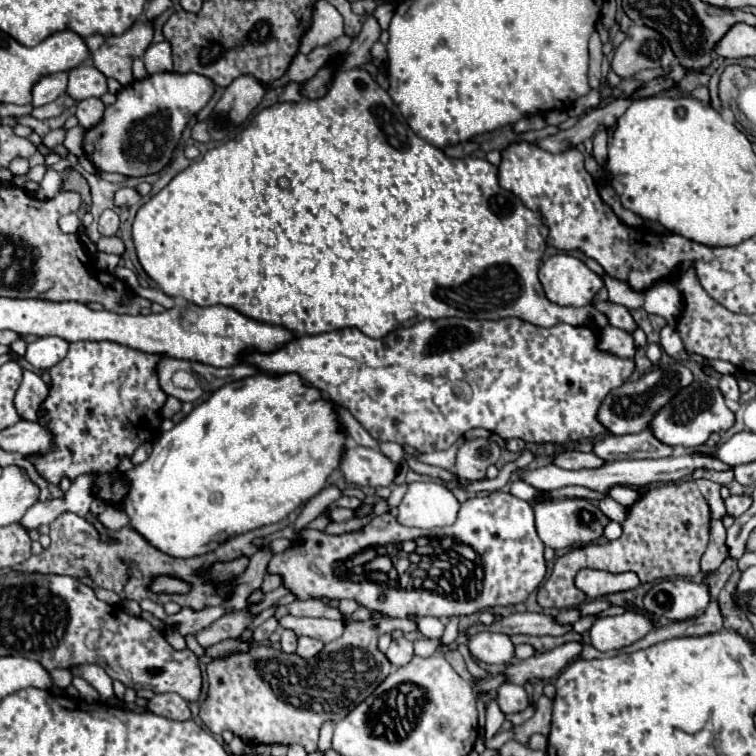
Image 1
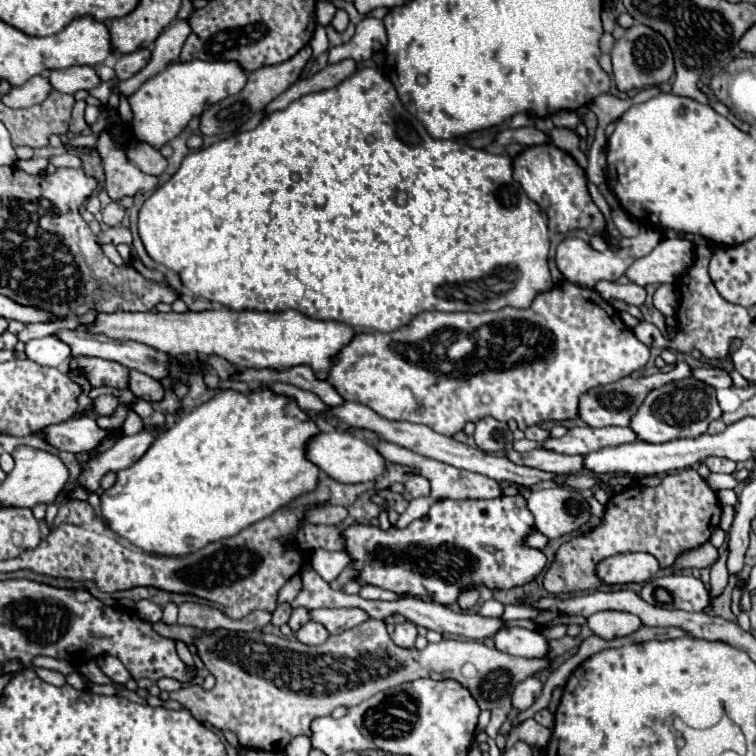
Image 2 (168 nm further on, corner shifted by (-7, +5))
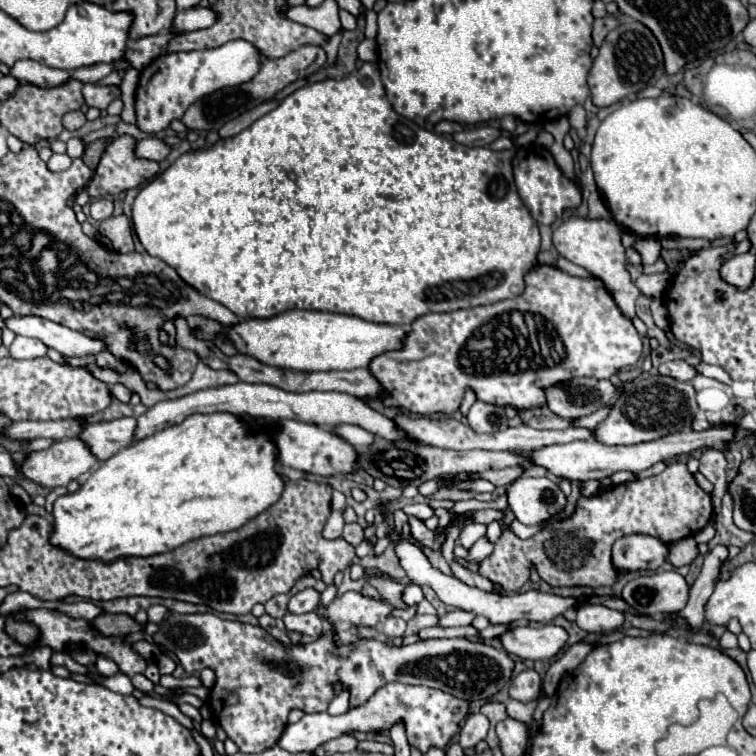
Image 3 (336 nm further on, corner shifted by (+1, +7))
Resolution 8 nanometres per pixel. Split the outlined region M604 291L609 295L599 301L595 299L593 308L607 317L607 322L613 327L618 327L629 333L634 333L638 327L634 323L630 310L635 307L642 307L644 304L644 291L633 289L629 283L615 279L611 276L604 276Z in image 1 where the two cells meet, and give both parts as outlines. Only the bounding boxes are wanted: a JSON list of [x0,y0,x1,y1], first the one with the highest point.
[[604,276,644,309],[592,298,638,333]]

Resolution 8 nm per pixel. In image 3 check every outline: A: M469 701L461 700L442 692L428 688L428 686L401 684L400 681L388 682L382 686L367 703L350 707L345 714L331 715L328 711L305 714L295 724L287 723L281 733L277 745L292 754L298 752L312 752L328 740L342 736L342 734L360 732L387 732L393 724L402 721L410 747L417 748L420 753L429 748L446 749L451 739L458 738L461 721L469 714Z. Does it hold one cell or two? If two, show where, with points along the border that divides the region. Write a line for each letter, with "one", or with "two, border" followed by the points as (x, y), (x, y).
A: one

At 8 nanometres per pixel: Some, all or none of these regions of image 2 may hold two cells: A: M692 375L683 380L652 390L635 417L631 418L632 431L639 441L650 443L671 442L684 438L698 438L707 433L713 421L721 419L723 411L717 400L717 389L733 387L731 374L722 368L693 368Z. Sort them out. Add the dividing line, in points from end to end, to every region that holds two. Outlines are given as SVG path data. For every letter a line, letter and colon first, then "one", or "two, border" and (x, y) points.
A: two, border (693, 376), (705, 381), (716, 389)

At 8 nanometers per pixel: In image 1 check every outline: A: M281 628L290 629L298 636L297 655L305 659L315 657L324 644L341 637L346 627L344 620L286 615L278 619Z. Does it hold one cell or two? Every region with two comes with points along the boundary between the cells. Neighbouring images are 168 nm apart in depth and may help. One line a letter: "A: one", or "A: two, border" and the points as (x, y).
A: two, border (298, 636), (305, 635), (317, 638), (323, 644)

